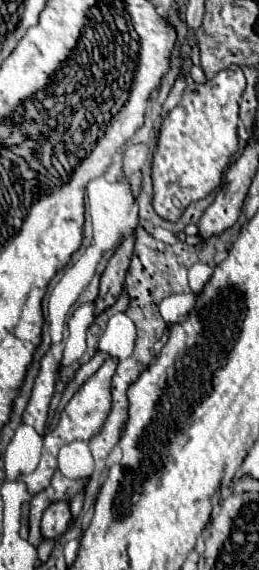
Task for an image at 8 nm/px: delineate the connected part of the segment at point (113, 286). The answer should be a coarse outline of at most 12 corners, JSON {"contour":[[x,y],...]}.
{"contour":[[127,235],[101,275],[95,317],[121,295],[133,237]]}

